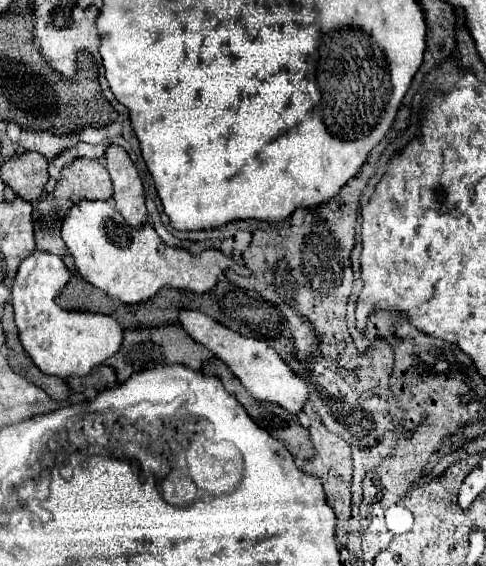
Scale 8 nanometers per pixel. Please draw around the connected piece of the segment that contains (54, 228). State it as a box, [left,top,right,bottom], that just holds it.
[32,158,112,256]

